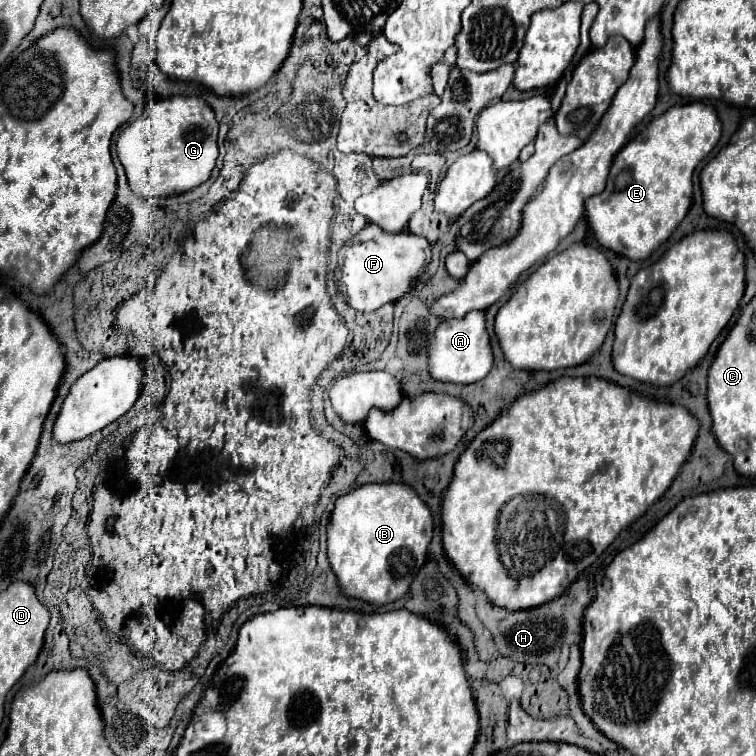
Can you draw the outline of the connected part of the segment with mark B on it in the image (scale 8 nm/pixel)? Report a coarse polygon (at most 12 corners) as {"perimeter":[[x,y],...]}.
{"perimeter":[[409,485],[335,501],[327,559],[341,593],[397,601],[433,521]]}

